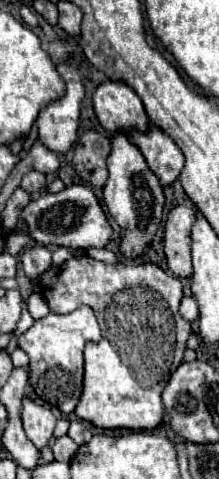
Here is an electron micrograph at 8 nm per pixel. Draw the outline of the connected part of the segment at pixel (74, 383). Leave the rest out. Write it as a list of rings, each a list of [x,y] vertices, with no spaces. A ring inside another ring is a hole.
[[[81,306],[75,312],[69,314],[49,314],[41,320],[37,320],[25,334],[19,336],[19,348],[23,348],[29,358],[29,382],[35,388],[37,396],[41,396],[45,402],[57,406],[63,414],[71,414],[79,402],[81,390],[83,390],[83,348],[87,342],[99,342],[101,330],[97,324],[97,318],[89,306]]]

